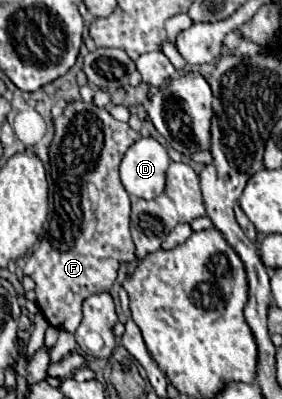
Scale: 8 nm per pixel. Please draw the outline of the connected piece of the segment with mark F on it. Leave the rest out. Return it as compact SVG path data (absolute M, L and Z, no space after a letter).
M72 101L60 117L54 119L56 135L50 145L50 165L54 179L54 217L48 233L38 243L36 251L24 263L24 275L36 283L36 303L46 321L68 333L74 333L82 321L82 301L92 293L102 293L116 281L122 263L136 261L136 247L130 237L130 199L118 177L118 165L126 149L140 137L128 123L116 121L106 109L94 103Z

